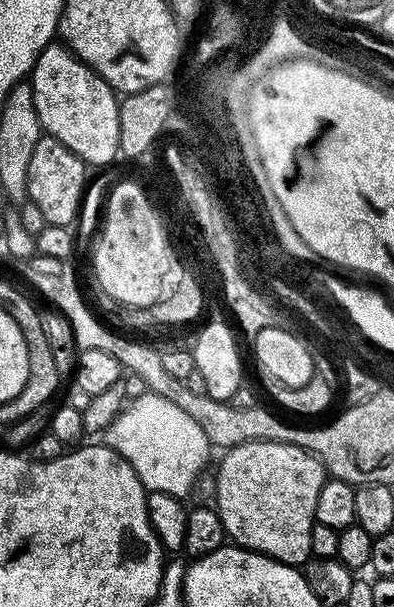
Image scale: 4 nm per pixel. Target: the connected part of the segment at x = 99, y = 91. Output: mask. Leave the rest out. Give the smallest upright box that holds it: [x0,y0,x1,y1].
[28,43,120,166]

